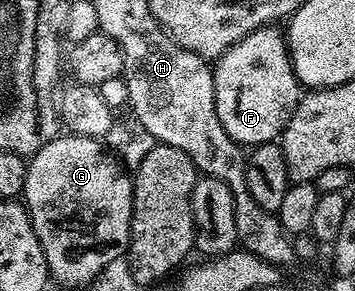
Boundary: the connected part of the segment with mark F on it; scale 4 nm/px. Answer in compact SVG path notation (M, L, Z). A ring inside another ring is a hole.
M267 27L252 31L213 62L212 68L216 115L220 115L226 134L243 147L277 142L300 100L298 76L290 62L283 30Z

